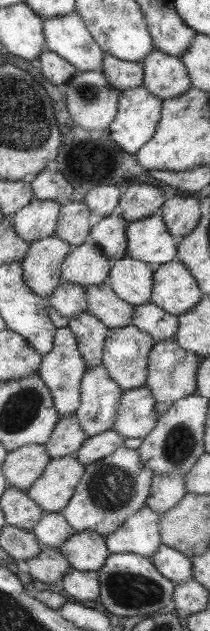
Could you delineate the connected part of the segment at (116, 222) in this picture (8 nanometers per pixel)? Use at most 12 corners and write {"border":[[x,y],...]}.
{"border":[[117,213],[91,226],[88,239],[114,261],[126,256],[126,221]]}

